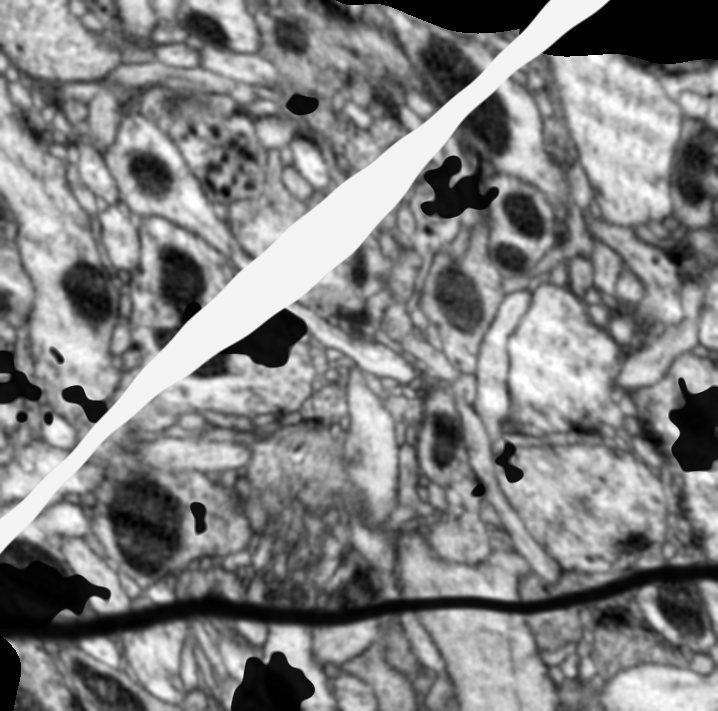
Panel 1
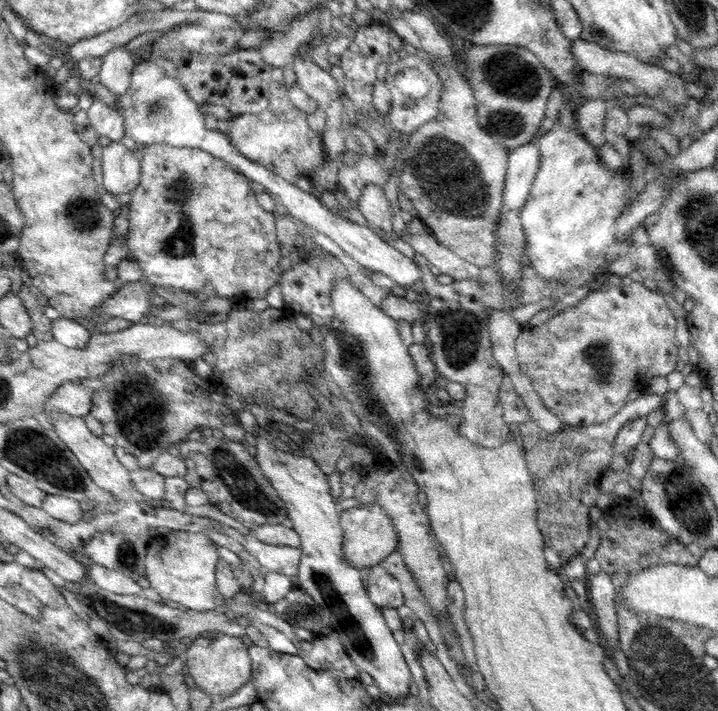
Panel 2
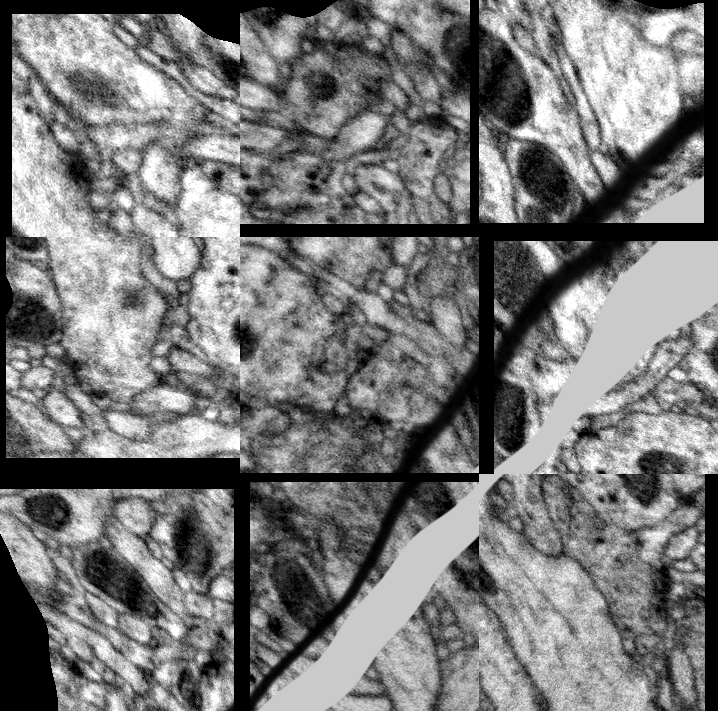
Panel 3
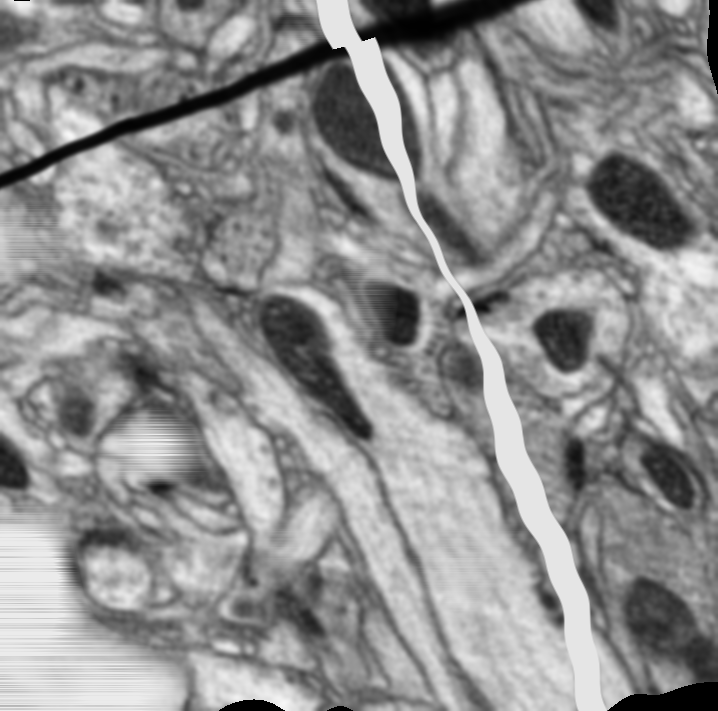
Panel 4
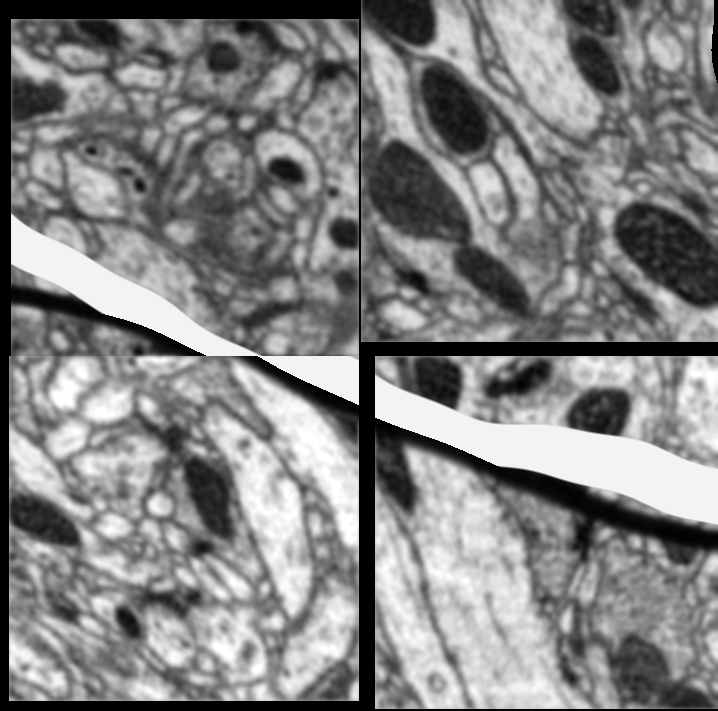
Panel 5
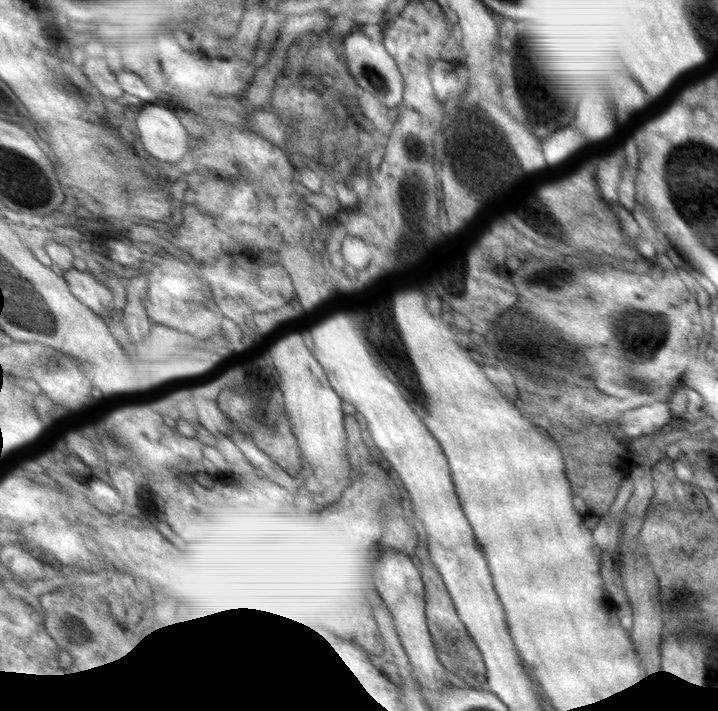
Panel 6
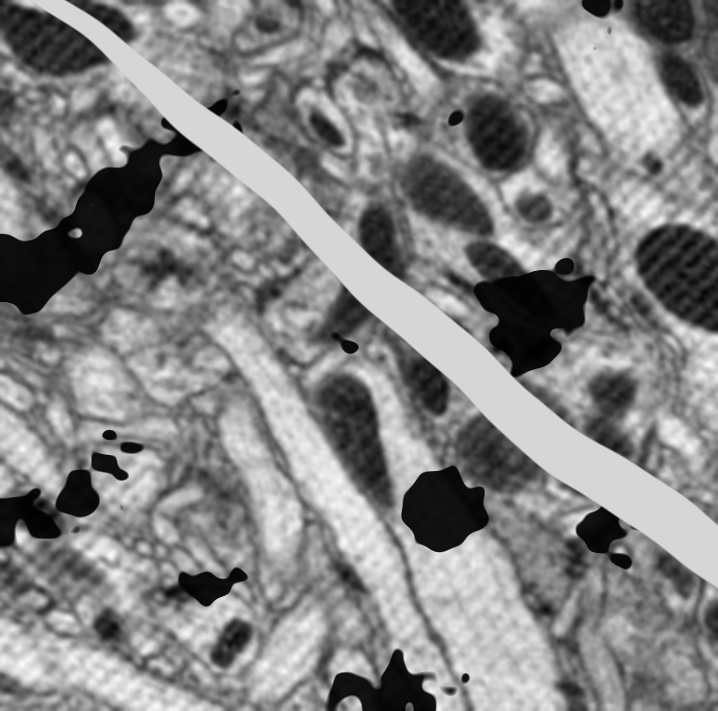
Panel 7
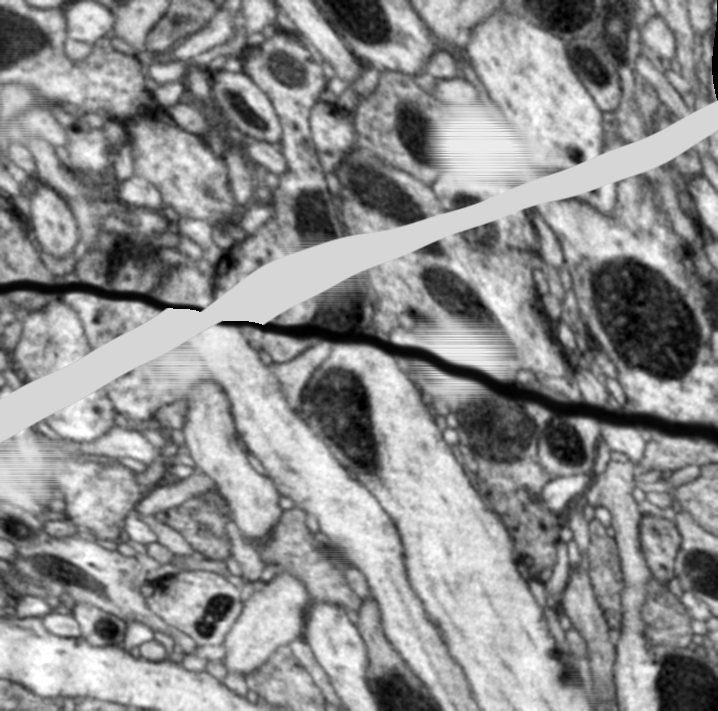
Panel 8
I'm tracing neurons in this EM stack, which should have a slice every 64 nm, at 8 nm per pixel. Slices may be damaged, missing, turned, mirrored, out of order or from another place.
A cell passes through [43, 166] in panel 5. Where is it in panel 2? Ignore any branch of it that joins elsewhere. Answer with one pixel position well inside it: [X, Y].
[118, 69]

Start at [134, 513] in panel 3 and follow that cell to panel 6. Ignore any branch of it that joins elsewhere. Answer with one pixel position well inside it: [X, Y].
[163, 343]

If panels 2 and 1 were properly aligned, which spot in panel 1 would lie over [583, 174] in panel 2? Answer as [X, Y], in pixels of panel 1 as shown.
[571, 327]

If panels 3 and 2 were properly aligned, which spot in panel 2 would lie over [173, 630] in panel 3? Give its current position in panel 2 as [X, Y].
[109, 507]

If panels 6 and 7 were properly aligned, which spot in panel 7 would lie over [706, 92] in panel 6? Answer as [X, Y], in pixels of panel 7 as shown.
[691, 184]

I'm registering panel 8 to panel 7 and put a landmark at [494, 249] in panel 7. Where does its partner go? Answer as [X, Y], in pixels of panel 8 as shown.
[448, 275]

